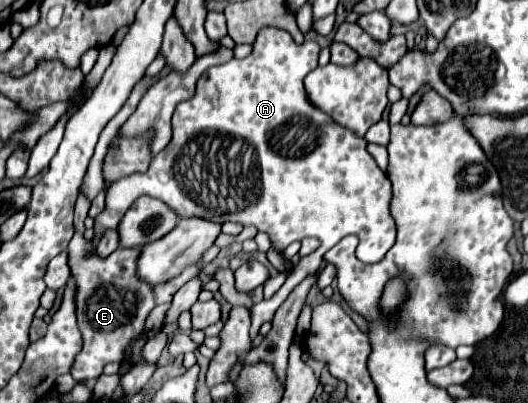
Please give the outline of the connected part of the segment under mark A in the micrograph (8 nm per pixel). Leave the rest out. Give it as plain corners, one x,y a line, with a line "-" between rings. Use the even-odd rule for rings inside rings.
265,27
259,31
249,57
231,59
223,65
207,69
197,81
195,95
187,101
177,103
173,113
173,139
157,157
153,157
149,171
115,181
107,189
107,207
97,217
97,233
93,245
97,245
97,239
105,229
117,229
131,203
145,193
149,197
161,199
181,217
195,215
217,223
239,221
245,227
255,225
259,231
265,231
269,235
277,249
285,249
289,243
301,241
305,237
317,237
321,241
319,249
309,253
309,257
301,257
297,269
293,269
281,289
271,299
263,299
251,309
253,339
257,337
259,327
265,321
273,319
275,311
293,291
293,287
301,283
309,273
317,271
321,267
325,251
339,243
345,235
359,237
359,259
363,263
381,261
395,241
395,225
389,213
391,185
387,175
381,173
375,159
367,151
365,139
353,137
353,133
341,129
341,125
337,125
331,117
325,117
325,113
309,105
303,89
303,79
309,69
317,67
317,57
317,43
305,41
297,45
293,37
283,29

